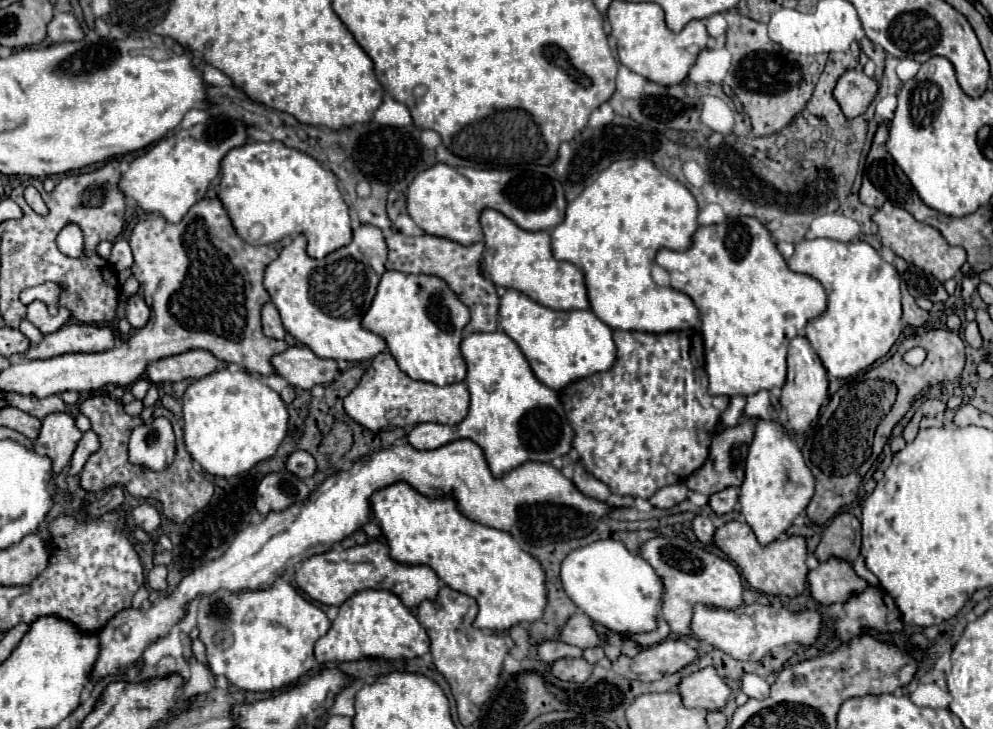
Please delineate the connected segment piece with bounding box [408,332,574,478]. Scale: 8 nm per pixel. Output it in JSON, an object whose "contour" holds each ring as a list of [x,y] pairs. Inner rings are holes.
{"contour":[[[470,334],[462,340],[460,348],[468,364],[468,416],[460,424],[442,430],[440,424],[418,424],[408,434],[408,440],[416,450],[432,450],[452,440],[468,438],[484,450],[490,472],[496,478],[524,462],[552,462],[554,458],[570,452],[574,430],[566,418],[558,392],[536,380],[522,350],[508,334]]]}

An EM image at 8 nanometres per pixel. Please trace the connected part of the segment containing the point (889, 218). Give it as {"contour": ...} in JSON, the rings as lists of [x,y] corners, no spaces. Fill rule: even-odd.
{"contour":[[[886,202],[872,216],[872,220],[878,224],[878,234],[880,234],[882,246],[890,248],[894,254],[898,254],[900,258],[904,258],[906,262],[910,262],[910,264],[926,270],[928,274],[932,274],[940,282],[946,282],[946,280],[954,278],[954,274],[966,262],[966,250],[962,250],[960,246],[950,246],[936,228],[918,222],[910,212],[898,208],[898,206],[892,206],[890,202]]]}

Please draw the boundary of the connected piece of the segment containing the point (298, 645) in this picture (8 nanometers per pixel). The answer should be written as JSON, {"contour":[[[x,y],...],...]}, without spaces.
{"contour":[[[278,578],[272,588],[256,592],[232,594],[220,590],[212,596],[204,596],[198,602],[198,630],[200,640],[206,646],[208,666],[216,676],[226,676],[234,686],[250,692],[270,692],[296,682],[300,676],[308,674],[314,664],[314,642],[324,636],[330,628],[328,616],[304,596],[300,596],[286,580]]]}

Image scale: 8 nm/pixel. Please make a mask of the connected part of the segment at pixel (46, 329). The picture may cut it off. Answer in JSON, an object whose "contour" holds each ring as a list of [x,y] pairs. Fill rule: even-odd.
{"contour":[[[34,300],[32,304],[28,304],[28,320],[42,332],[42,334],[52,334],[56,330],[60,330],[70,318],[70,312],[66,308],[58,308],[58,310],[50,310],[44,302]]]}

